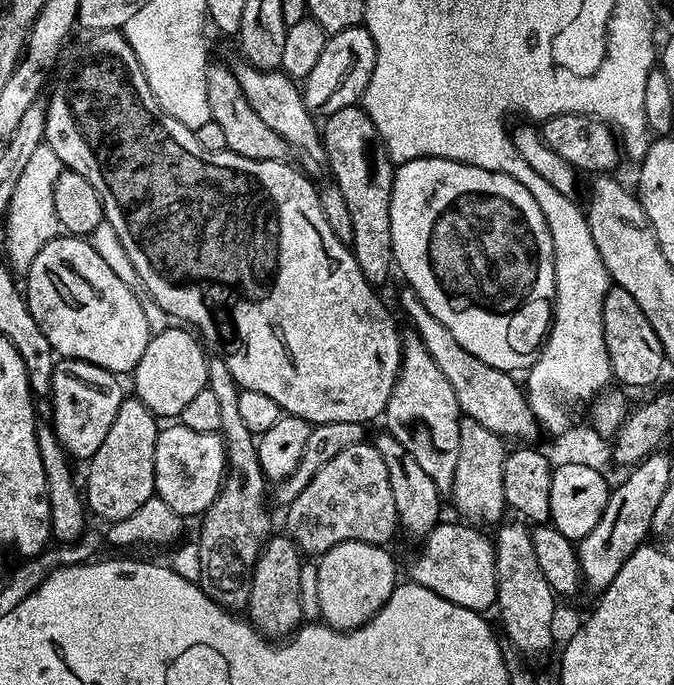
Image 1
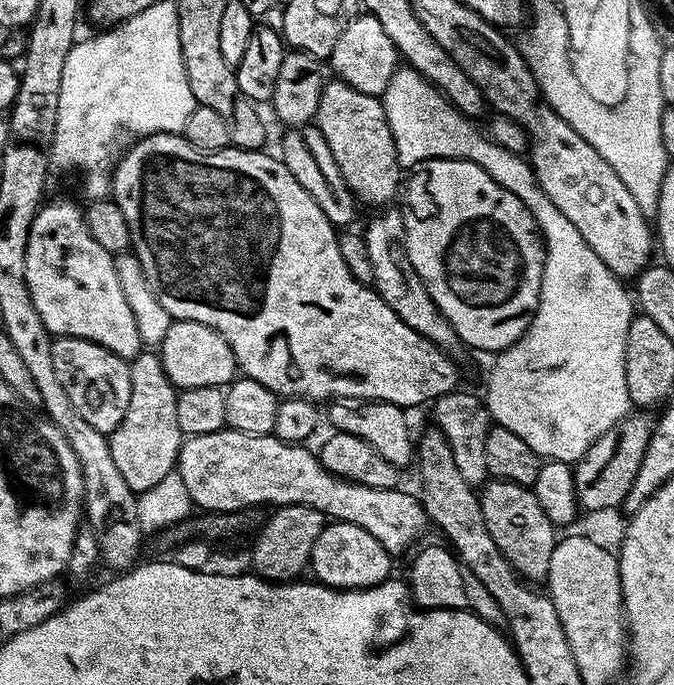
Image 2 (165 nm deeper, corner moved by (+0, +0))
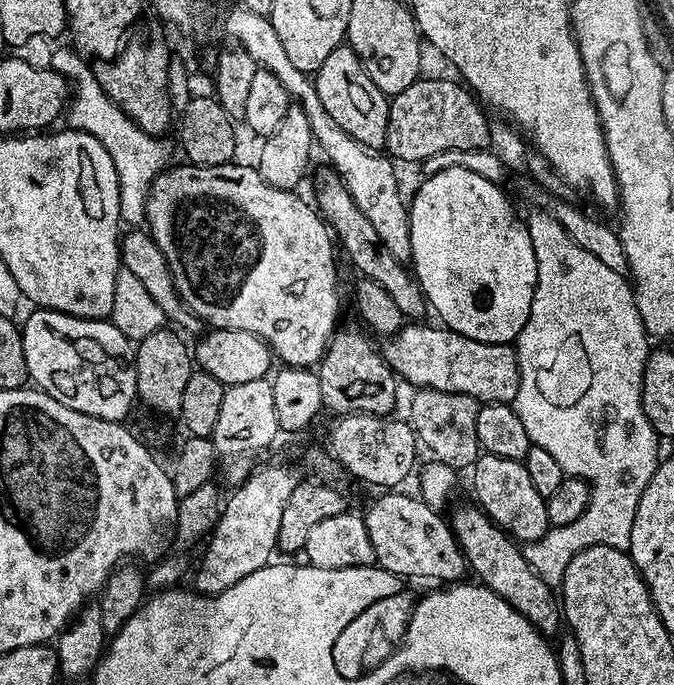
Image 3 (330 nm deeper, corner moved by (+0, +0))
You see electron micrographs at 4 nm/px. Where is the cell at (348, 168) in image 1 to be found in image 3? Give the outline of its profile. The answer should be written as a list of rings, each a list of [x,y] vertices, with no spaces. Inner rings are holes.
[[[347,46],[330,50],[326,62],[314,74],[314,83],[318,90],[318,98],[322,106],[354,142],[362,142],[362,146],[383,149],[386,145],[386,130],[388,129],[389,97],[384,95],[374,82],[370,82],[370,74],[362,66],[358,54]]]

